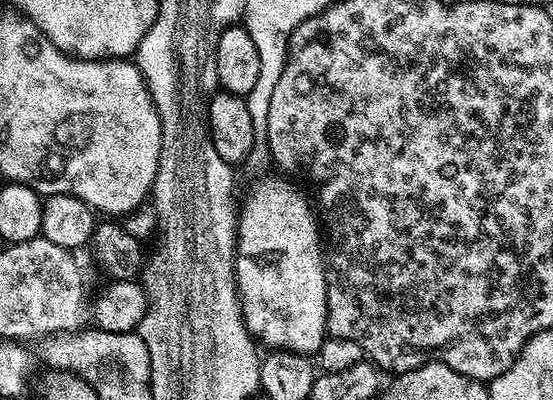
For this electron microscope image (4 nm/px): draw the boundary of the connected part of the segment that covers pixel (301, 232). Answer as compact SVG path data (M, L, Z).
M260 179L245 199L243 196L236 224L236 292L240 294L240 312L253 339L263 346L265 343L268 349L319 352L328 325L328 271L322 250L322 227L313 204L311 207L307 197L284 179Z

